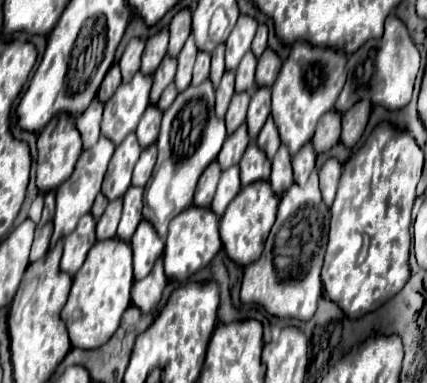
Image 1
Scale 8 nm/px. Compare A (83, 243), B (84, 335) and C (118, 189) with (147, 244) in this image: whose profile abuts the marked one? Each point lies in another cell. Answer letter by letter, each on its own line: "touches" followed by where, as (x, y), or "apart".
A: apart
B: touches (132, 260)
C: apart

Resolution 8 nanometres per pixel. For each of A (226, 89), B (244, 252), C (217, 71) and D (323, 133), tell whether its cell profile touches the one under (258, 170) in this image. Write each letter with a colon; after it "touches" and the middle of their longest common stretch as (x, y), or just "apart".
A: apart
B: touches (255, 181)
C: apart
D: apart

